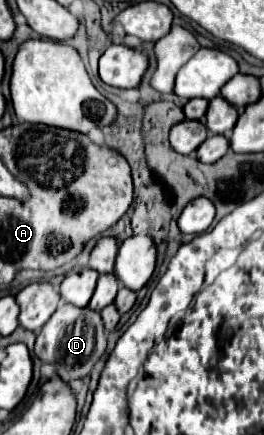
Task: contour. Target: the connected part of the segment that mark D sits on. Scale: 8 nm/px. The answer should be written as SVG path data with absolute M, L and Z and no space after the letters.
M65 302L59 304L55 314L41 328L37 342L35 342L37 358L53 364L57 376L63 382L87 378L89 372L93 370L93 366L103 356L105 348L107 348L107 334L103 330L101 316L97 312L91 312L89 308L75 308L75 306L65 304Z

